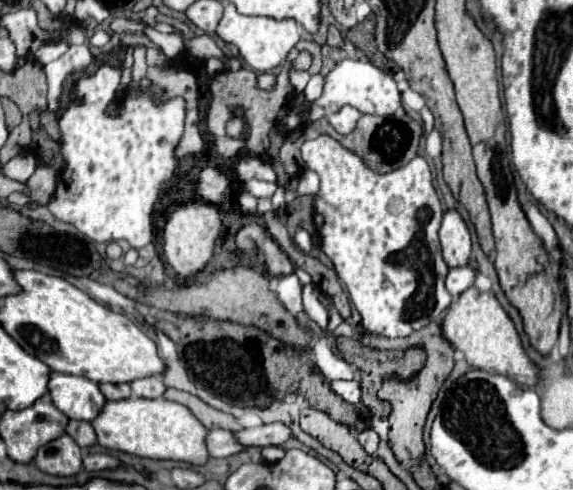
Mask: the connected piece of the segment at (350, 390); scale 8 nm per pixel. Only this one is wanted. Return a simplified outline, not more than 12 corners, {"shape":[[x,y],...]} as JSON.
{"shape":[[359,379],[331,381],[333,393],[350,404],[362,404]]}

